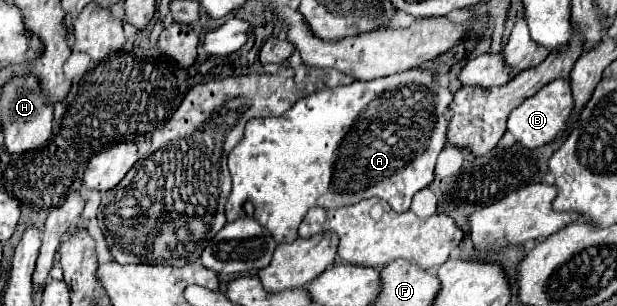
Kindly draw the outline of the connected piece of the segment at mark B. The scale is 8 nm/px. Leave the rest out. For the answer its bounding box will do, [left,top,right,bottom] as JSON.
[508,79,574,149]

